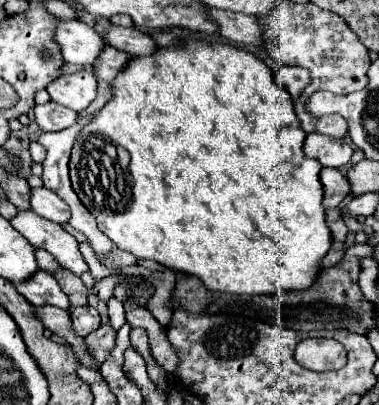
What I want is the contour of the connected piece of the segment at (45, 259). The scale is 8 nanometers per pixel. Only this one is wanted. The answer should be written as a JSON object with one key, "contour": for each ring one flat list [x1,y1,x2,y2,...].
{"contour":[[34,249,34,255,36,255,36,263,38,263,38,269,46,271,48,275,54,275,58,269,60,269,60,263,56,261,56,257,52,257,52,253,44,251,44,249]]}

